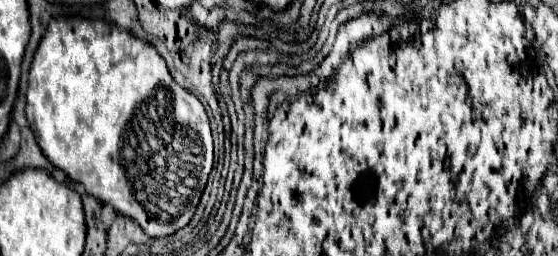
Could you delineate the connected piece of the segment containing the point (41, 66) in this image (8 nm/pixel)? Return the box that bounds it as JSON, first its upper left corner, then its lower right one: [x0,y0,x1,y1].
[27,17,213,237]

